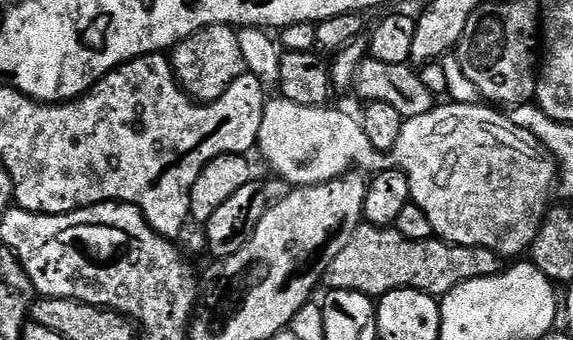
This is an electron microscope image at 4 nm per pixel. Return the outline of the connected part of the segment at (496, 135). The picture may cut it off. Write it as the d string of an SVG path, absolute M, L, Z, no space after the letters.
M271 98L261 118L257 152L291 186L329 182L355 169L374 174L384 168L396 167L409 178L411 199L421 206L421 210L425 210L429 222L433 222L433 230L438 239L457 246L481 246L504 258L522 257L519 255L522 252L524 255L530 249L553 204L551 192L553 196L557 188L555 157L533 134L516 128L510 115L503 113L502 116L498 107L483 102L443 103L417 118L404 120L401 138L397 138L397 146L393 146L388 154L375 149L362 123L356 117L354 120L347 112L338 112L332 106L301 106L297 102Z

